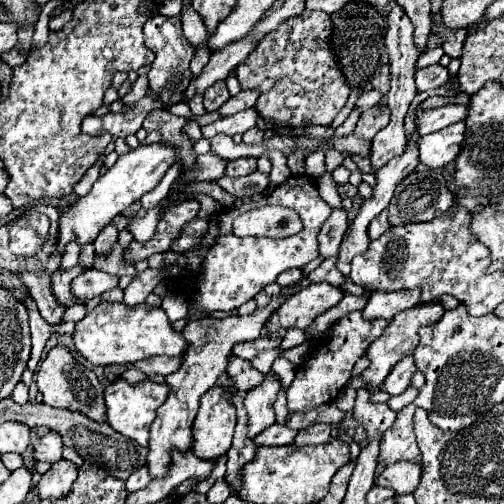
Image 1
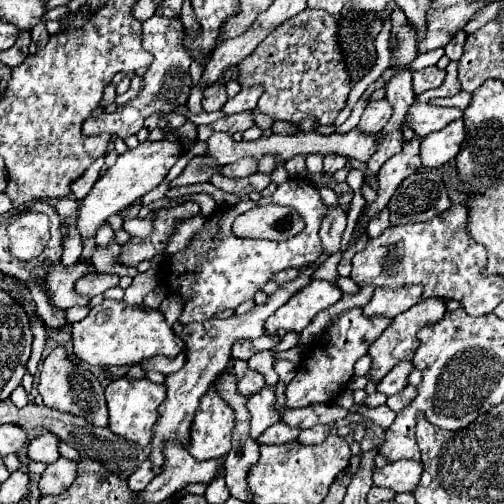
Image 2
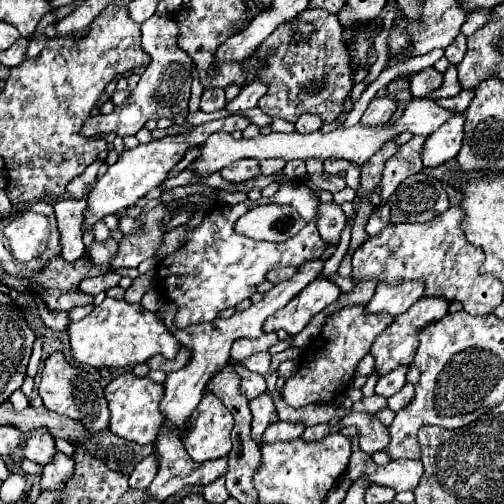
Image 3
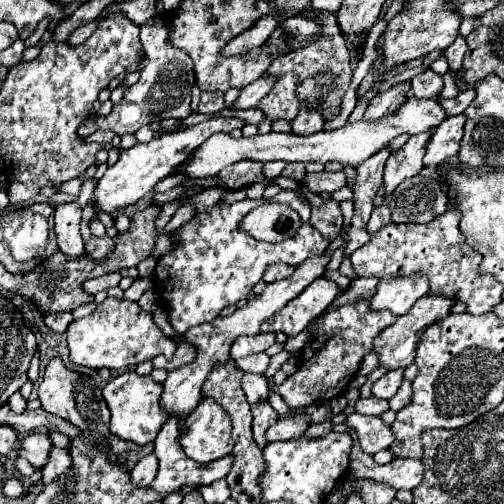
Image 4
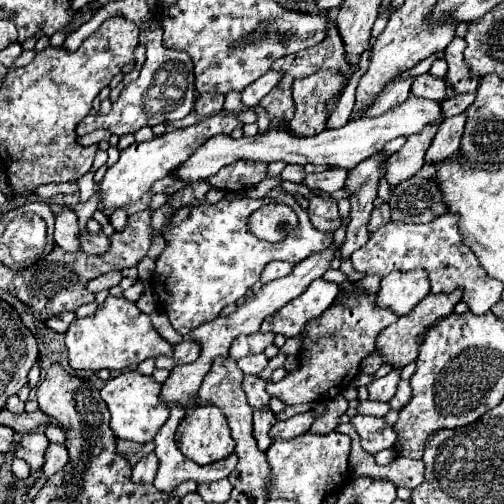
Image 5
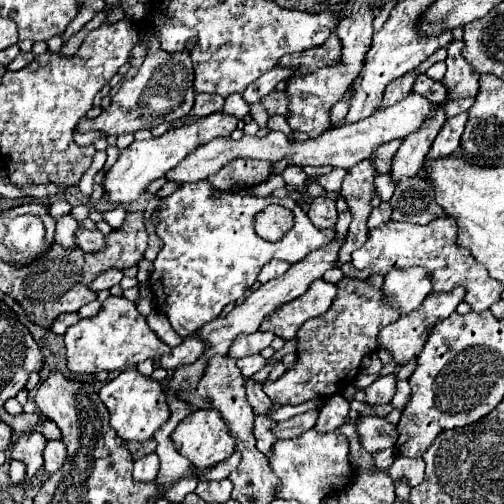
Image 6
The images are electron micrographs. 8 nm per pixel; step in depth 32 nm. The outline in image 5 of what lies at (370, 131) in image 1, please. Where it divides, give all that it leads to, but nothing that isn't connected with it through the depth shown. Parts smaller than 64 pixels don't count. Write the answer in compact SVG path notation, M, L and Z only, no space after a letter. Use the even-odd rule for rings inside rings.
M408 76L408 78L400 78L400 80L390 82L384 88L384 92L380 94L380 104L376 104L376 108L372 108L372 112L368 112L368 116L386 112L388 108L394 108L396 104L402 104L408 98L408 94L410 94L412 82L414 82L414 76Z

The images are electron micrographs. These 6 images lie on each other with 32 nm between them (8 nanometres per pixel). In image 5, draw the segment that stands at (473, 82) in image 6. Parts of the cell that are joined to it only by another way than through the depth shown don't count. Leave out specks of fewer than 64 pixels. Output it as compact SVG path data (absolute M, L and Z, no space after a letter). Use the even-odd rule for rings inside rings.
M454 38L446 48L448 72L446 72L444 80L454 88L456 94L476 92L476 88L478 88L478 78L470 74L470 68L464 62L462 52L464 52L464 38Z

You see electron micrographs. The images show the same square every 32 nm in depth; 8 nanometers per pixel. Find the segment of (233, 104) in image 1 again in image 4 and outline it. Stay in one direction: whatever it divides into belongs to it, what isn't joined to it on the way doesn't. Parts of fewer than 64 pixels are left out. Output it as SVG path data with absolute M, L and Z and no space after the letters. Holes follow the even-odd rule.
M262 76L258 78L256 82L248 84L242 92L240 92L240 98L236 102L236 108L256 108L258 102L268 94L268 90L272 90L272 86L276 84L276 76Z

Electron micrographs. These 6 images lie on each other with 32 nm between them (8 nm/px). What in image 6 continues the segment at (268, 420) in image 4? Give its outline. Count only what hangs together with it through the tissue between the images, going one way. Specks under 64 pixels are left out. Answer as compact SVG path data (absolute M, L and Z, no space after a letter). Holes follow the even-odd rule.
M256 416L256 426L254 426L254 436L256 436L256 446L258 450L270 458L272 456L272 446L276 444L276 436L274 436L274 430L276 428L276 422L270 420L268 416Z

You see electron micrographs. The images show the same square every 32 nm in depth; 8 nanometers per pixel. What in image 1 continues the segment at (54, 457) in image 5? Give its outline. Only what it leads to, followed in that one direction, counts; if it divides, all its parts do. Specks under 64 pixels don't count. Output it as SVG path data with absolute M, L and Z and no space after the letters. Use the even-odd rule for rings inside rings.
M58 460L50 466L46 474L42 474L42 480L38 482L40 498L48 496L64 496L72 490L72 484L78 476L78 466L68 460Z

